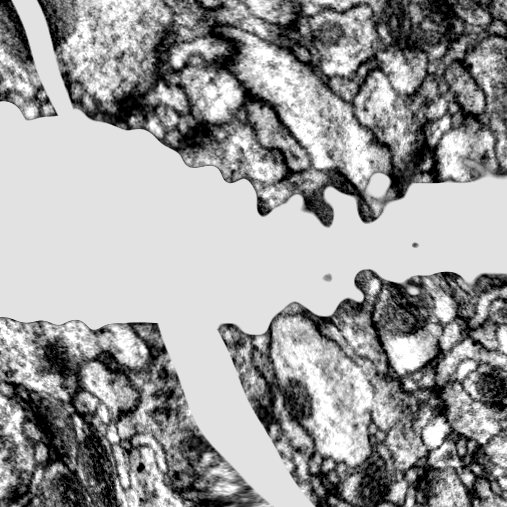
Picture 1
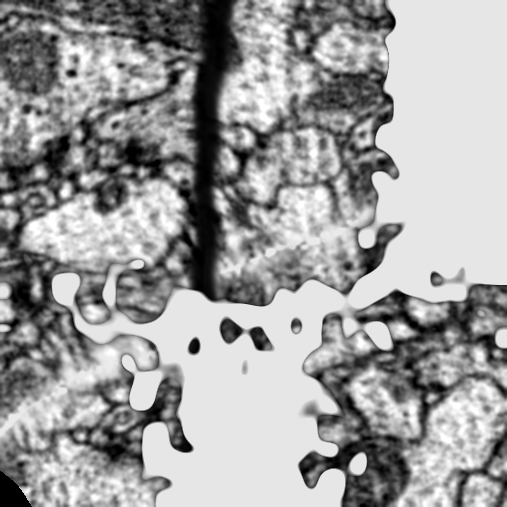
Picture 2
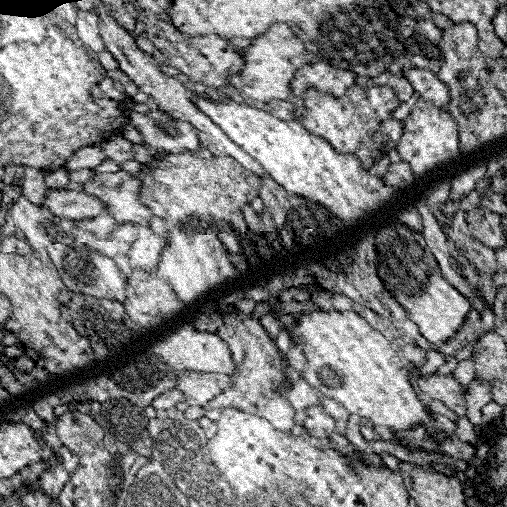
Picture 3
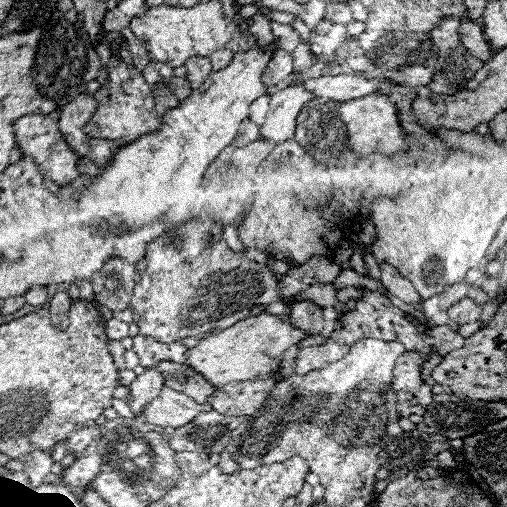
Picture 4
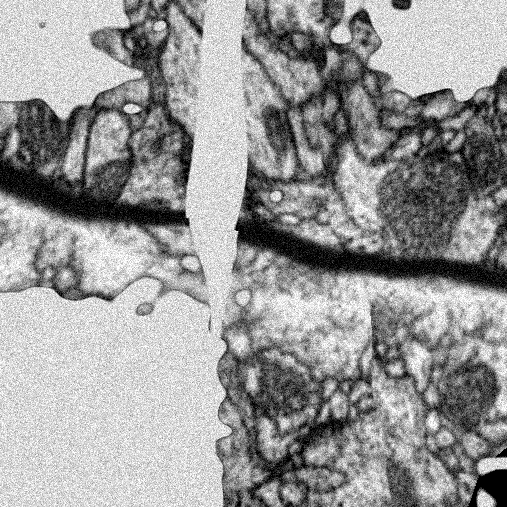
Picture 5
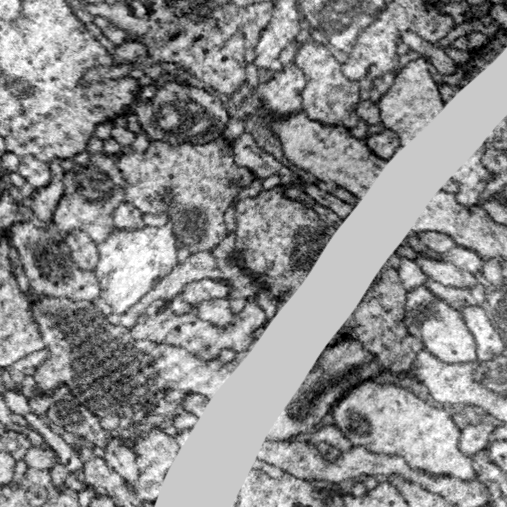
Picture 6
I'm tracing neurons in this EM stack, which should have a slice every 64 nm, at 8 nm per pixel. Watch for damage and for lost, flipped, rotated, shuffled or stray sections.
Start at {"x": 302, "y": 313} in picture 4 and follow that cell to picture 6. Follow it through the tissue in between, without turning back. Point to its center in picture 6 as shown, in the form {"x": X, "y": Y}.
{"x": 198, "y": 291}

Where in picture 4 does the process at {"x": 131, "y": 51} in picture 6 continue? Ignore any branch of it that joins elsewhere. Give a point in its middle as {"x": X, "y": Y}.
{"x": 39, "y": 295}

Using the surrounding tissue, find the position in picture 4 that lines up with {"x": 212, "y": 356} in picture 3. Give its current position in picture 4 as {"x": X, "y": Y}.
{"x": 374, "y": 356}

